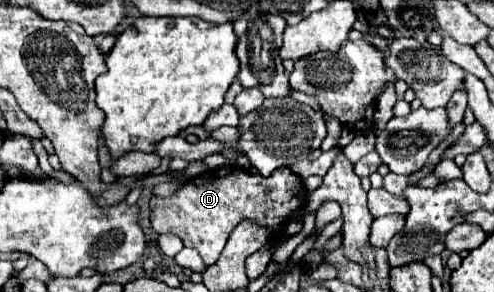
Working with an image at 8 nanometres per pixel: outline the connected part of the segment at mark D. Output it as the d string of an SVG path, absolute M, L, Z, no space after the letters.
M224 166L218 170L208 170L192 178L190 182L184 182L168 198L152 196L150 222L158 234L172 232L180 236L186 246L192 244L202 256L204 264L212 266L218 262L232 230L242 220L252 220L258 226L268 228L270 238L280 236L288 218L292 218L306 206L306 198L308 190L304 186L304 180L290 168L278 168L268 178L262 178L242 168Z

